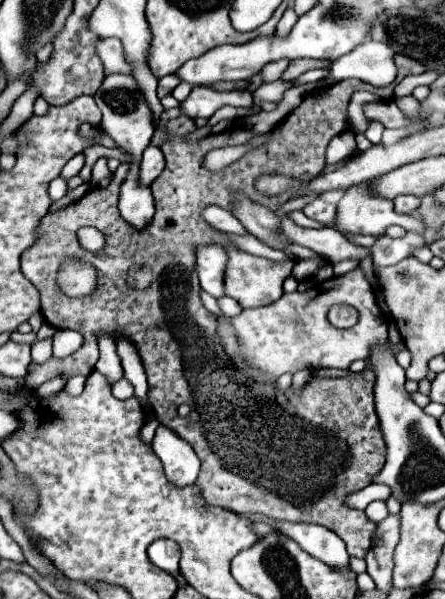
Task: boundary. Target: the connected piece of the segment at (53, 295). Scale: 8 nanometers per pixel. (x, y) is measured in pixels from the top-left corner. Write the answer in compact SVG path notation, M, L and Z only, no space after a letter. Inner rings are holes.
M396 54L394 62L398 66L398 76L386 88L374 88L360 80L342 80L342 82L336 82L334 86L312 90L310 94L304 96L298 108L294 108L280 124L276 124L266 134L268 138L264 144L252 148L240 160L232 162L230 166L218 172L204 168L204 156L210 150L222 148L222 146L248 144L256 136L264 136L264 134L256 134L246 126L234 126L222 134L210 134L202 138L198 144L184 144L180 142L180 138L174 138L170 144L164 144L162 152L166 158L166 168L150 186L154 204L156 204L154 226L148 226L144 232L134 230L120 218L118 192L128 174L126 164L120 164L108 188L90 188L80 200L72 202L64 210L56 214L46 214L38 226L38 240L22 254L22 260L20 260L22 274L40 292L40 304L42 304L40 310L46 322L54 328L62 328L62 330L68 328L84 334L84 346L78 352L66 358L52 358L42 364L30 364L26 374L26 386L40 386L46 380L60 374L88 376L94 370L94 364L98 360L96 334L98 332L112 334L116 330L128 336L138 346L144 370L148 374L148 386L150 386L148 400L156 412L156 418L160 420L160 424L168 426L186 442L190 442L202 462L200 474L196 478L196 486L200 488L208 504L224 506L236 514L264 514L274 520L326 526L346 542L348 554L360 560L364 560L364 556L368 554L368 548L372 548L372 536L374 536L376 524L370 522L362 510L350 508L346 504L346 498L348 494L368 486L384 466L386 448L378 426L378 418L374 410L374 392L372 392L376 374L372 370L364 370L348 378L312 376L312 380L308 380L308 384L302 390L288 388L284 394L276 394L274 382L246 378L246 374L242 374L224 352L222 338L218 334L218 318L202 306L200 284L196 276L196 248L204 244L220 244L224 248L234 246L228 240L228 236L224 236L224 232L218 232L202 218L202 210L208 206L220 206L232 212L236 206L234 192L246 194L246 198L250 198L260 206L270 208L272 212L284 204L284 202L260 202L260 194L254 190L254 180L260 174L280 172L280 174L304 178L304 180L318 176L326 164L328 142L350 128L346 106L352 92L368 90L382 100L392 100L394 88L404 76L422 74L426 70L422 62L402 54ZM82 226L94 226L106 236L106 246L100 254L90 254L80 248L76 232ZM64 262L80 262L80 264L94 266L98 272L96 290L84 298L68 298L56 284L56 276Z

